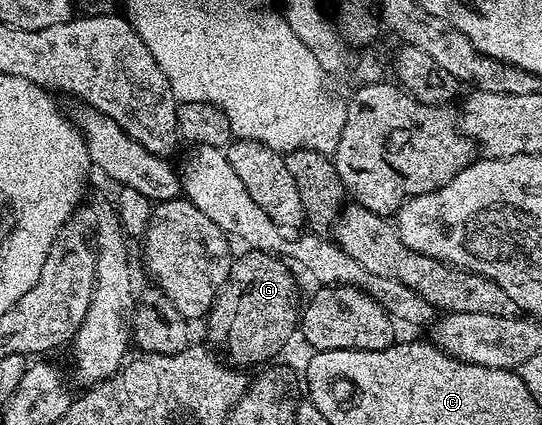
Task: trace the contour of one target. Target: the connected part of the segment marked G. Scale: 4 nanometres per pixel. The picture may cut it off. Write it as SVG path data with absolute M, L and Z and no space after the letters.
M244 250L233 259L228 281L214 298L206 317L207 343L226 358L229 365L267 365L279 357L276 355L291 342L292 335L297 335L296 280L291 270L283 259L271 252Z

